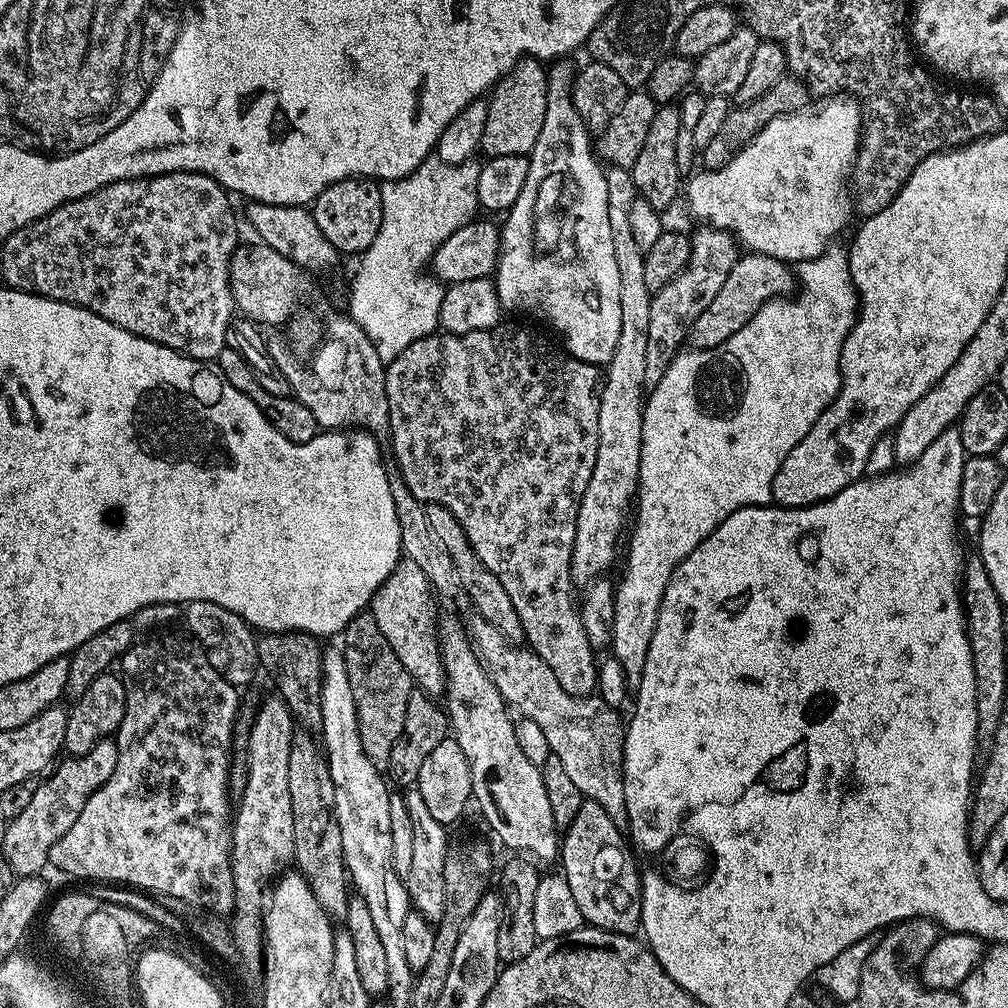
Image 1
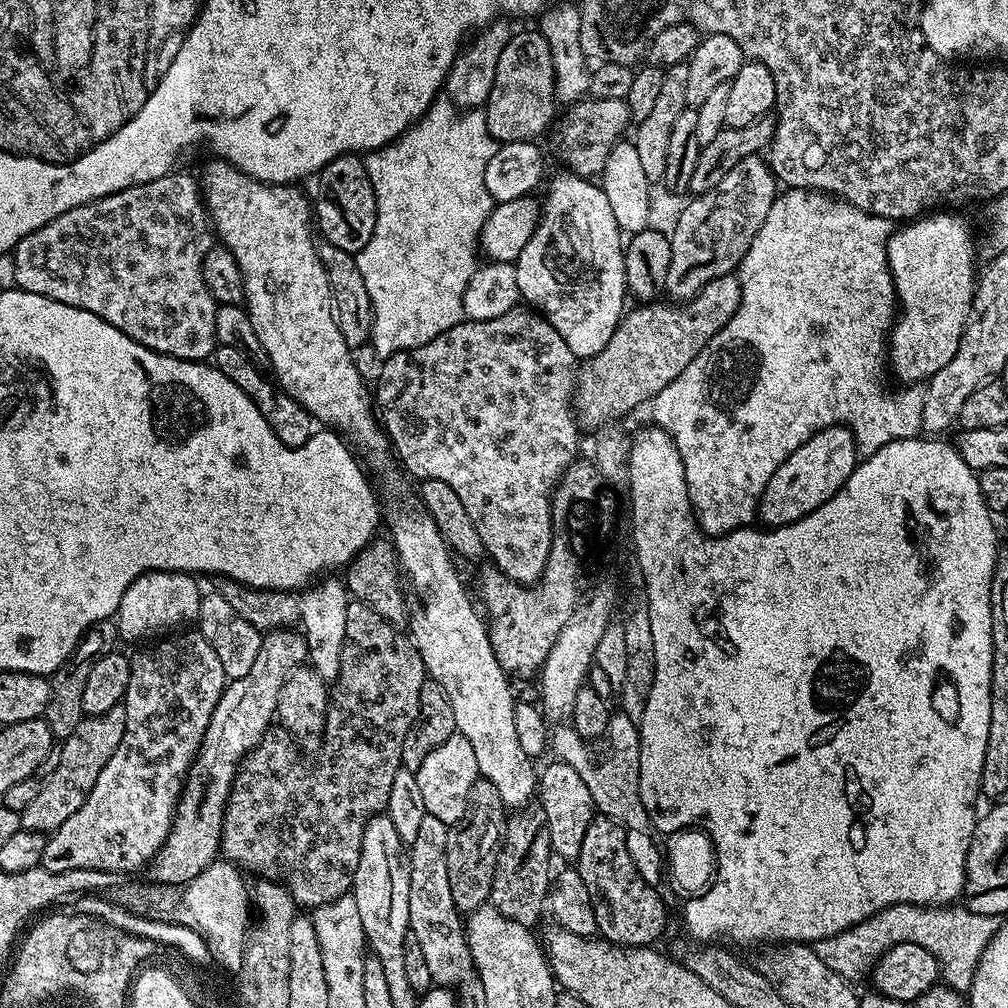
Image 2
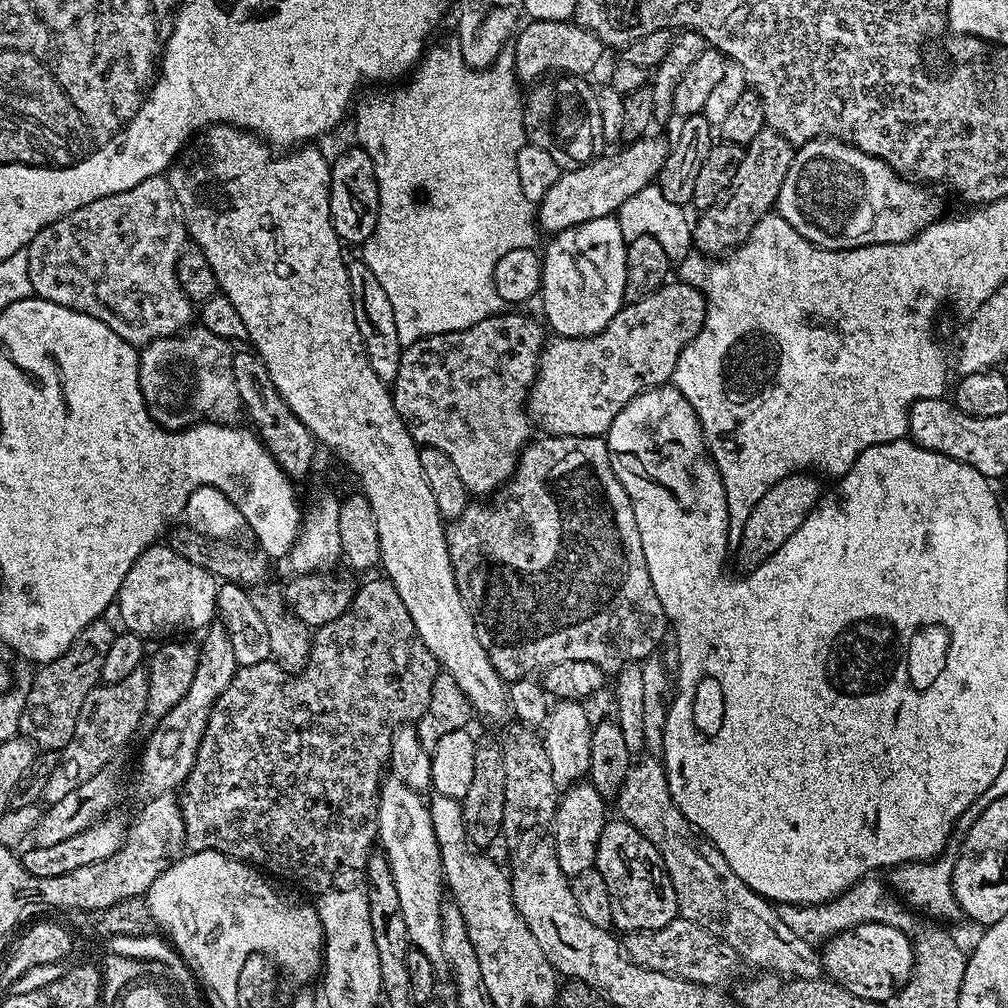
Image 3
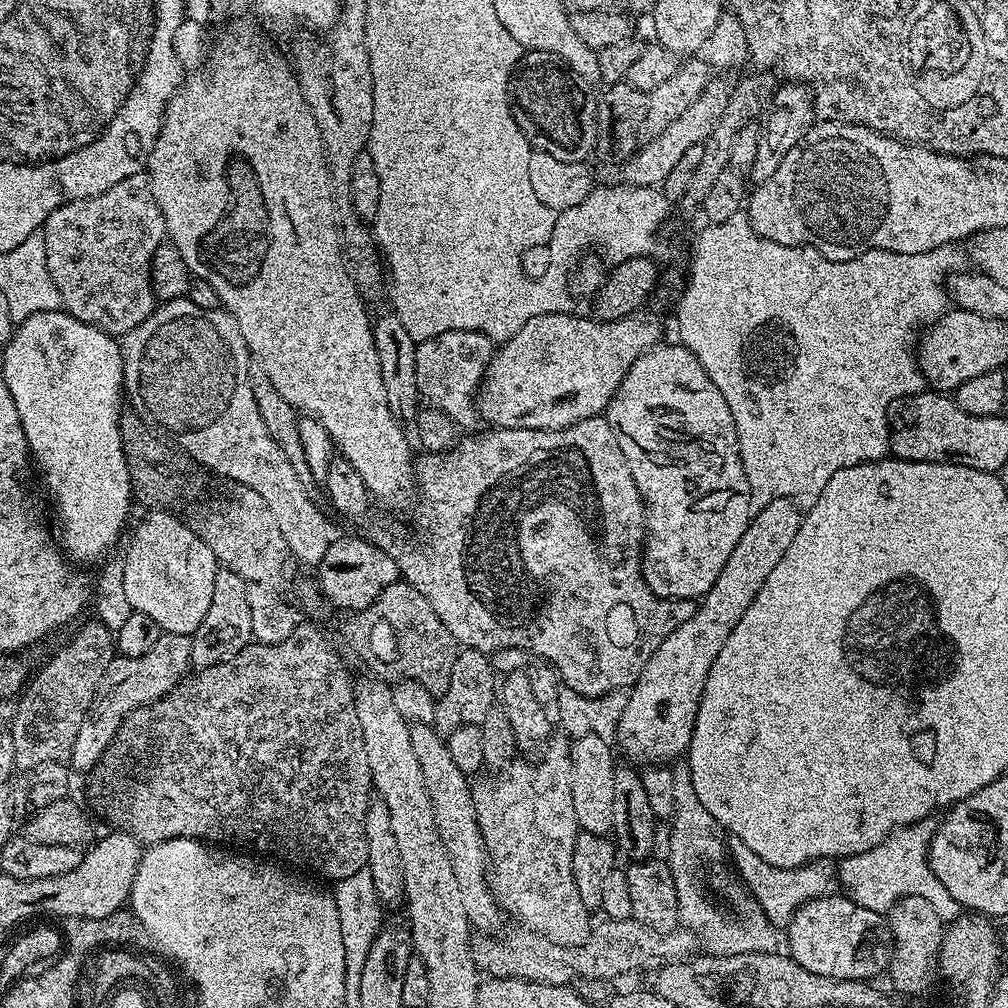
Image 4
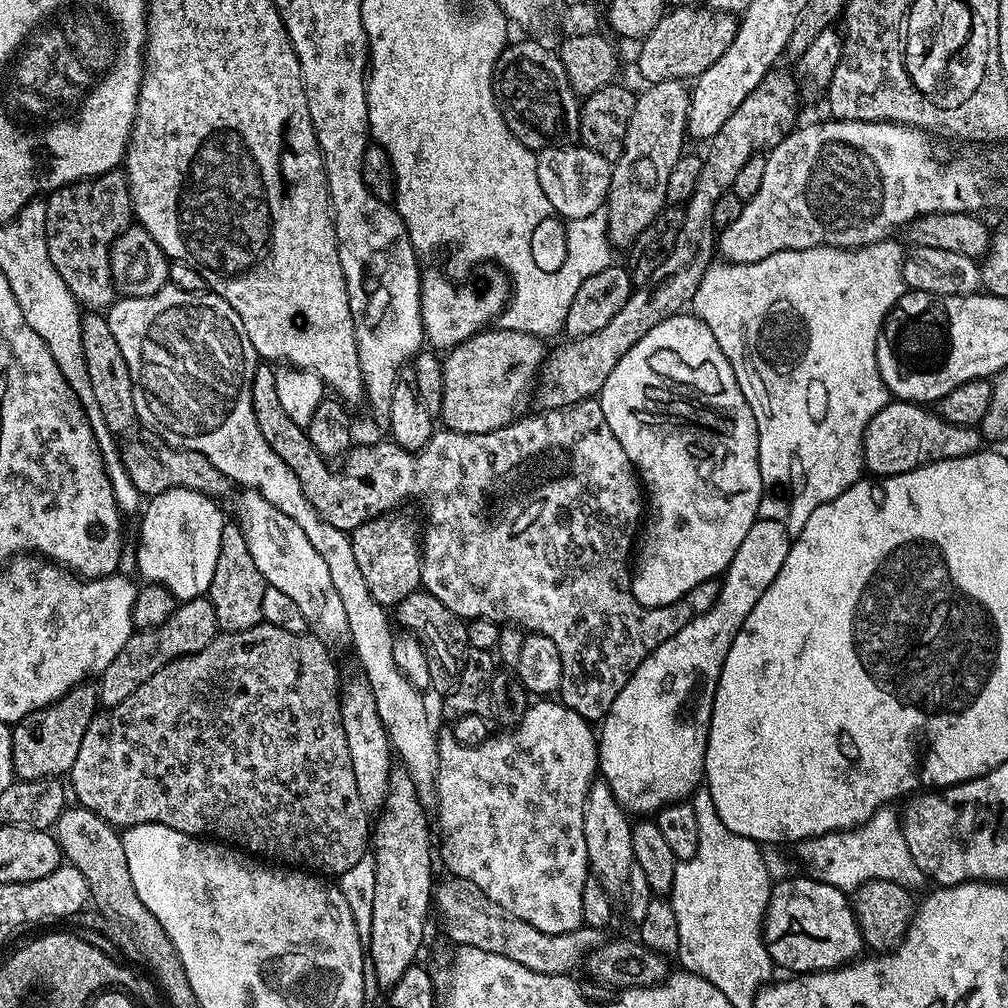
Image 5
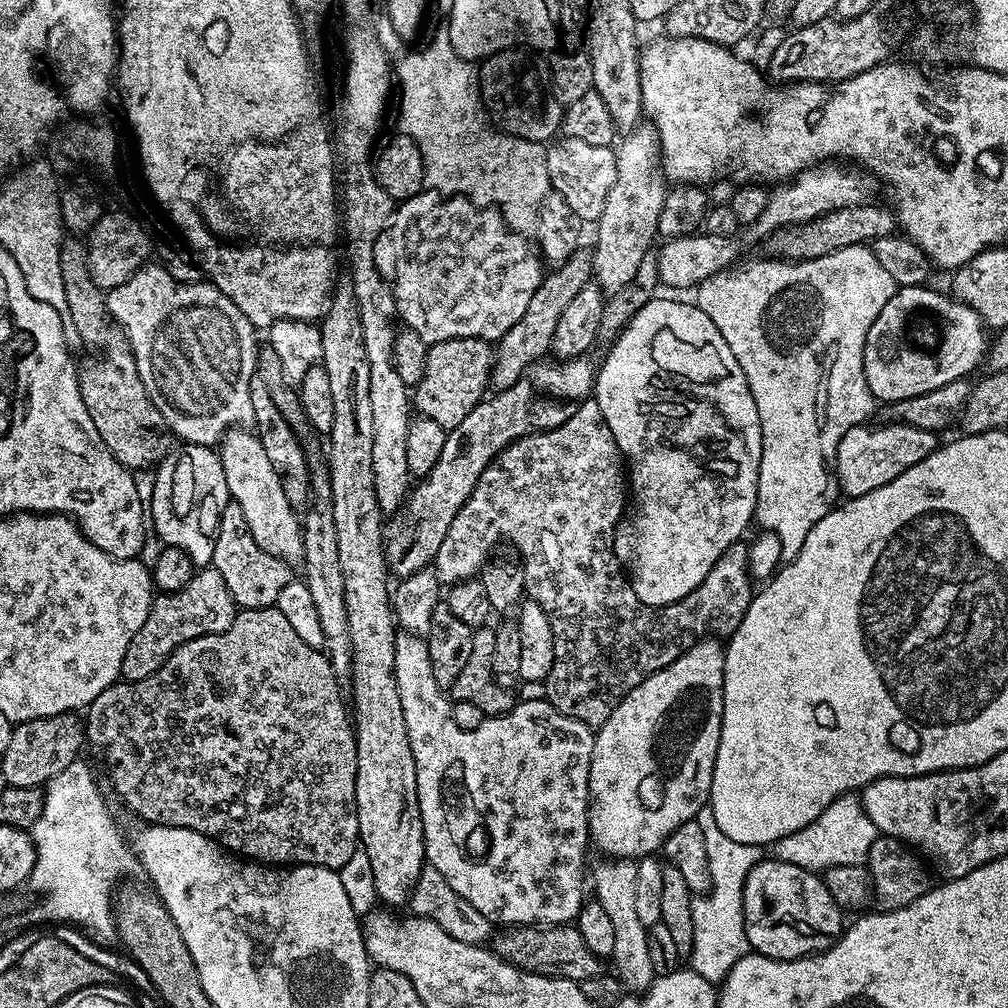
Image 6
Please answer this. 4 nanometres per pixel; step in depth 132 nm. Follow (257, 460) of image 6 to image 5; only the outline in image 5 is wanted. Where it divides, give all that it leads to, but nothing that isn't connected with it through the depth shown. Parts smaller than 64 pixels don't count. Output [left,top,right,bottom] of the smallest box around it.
[238,490,348,645]

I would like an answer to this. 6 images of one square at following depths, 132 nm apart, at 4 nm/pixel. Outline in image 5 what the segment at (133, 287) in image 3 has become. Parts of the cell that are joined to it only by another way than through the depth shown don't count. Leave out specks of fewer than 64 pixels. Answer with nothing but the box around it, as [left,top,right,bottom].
[46,170,133,310]

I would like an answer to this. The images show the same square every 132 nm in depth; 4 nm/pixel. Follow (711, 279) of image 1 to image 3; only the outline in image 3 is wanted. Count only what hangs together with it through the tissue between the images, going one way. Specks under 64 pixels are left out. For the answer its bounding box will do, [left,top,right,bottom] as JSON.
[692,127,794,258]

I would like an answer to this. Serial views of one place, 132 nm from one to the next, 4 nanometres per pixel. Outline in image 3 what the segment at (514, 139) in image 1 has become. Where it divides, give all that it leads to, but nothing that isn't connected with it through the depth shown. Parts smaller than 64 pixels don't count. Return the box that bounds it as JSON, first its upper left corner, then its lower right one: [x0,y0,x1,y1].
[512,19,606,82]

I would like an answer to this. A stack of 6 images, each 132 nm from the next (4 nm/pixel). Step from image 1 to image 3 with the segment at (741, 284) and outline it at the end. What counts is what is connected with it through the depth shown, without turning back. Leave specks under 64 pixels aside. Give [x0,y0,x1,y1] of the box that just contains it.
[528,282,706,437]

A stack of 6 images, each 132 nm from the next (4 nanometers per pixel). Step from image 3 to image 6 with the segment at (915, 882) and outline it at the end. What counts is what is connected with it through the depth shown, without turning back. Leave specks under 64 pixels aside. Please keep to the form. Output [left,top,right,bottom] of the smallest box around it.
[770,794,878,874]

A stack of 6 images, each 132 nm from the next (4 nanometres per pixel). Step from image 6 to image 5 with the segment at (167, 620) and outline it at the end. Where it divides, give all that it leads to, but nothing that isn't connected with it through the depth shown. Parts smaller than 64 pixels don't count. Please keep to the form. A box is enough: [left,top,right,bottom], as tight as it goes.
[98,598,218,708]

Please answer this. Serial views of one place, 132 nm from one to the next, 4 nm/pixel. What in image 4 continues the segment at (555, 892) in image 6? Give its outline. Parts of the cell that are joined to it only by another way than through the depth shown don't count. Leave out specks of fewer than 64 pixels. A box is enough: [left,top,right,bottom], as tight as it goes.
[471,739,590,946]

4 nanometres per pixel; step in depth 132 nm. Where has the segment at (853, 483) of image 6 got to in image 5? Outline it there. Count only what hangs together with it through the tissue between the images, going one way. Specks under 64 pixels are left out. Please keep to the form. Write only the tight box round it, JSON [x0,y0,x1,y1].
[864,399,982,477]

